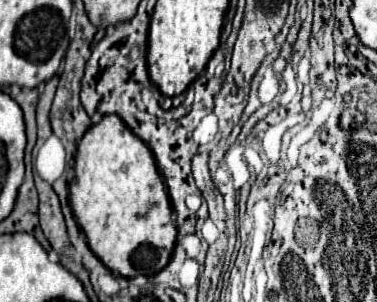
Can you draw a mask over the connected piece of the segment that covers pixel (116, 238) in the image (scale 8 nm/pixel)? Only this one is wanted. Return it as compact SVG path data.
M109 114L79 140L73 170L75 178L69 184L71 208L95 256L111 272L119 272L125 278L161 272L171 260L177 226L173 224L171 200L149 146L117 114Z

